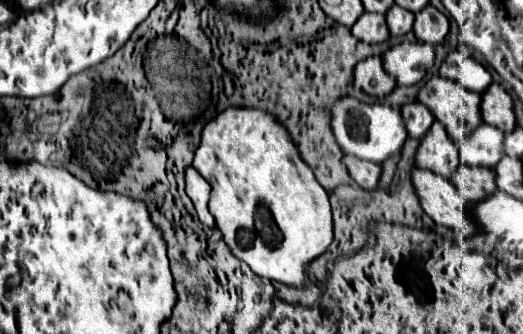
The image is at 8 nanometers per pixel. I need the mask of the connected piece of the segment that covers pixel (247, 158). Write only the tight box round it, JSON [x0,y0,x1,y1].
[193,108,333,288]

